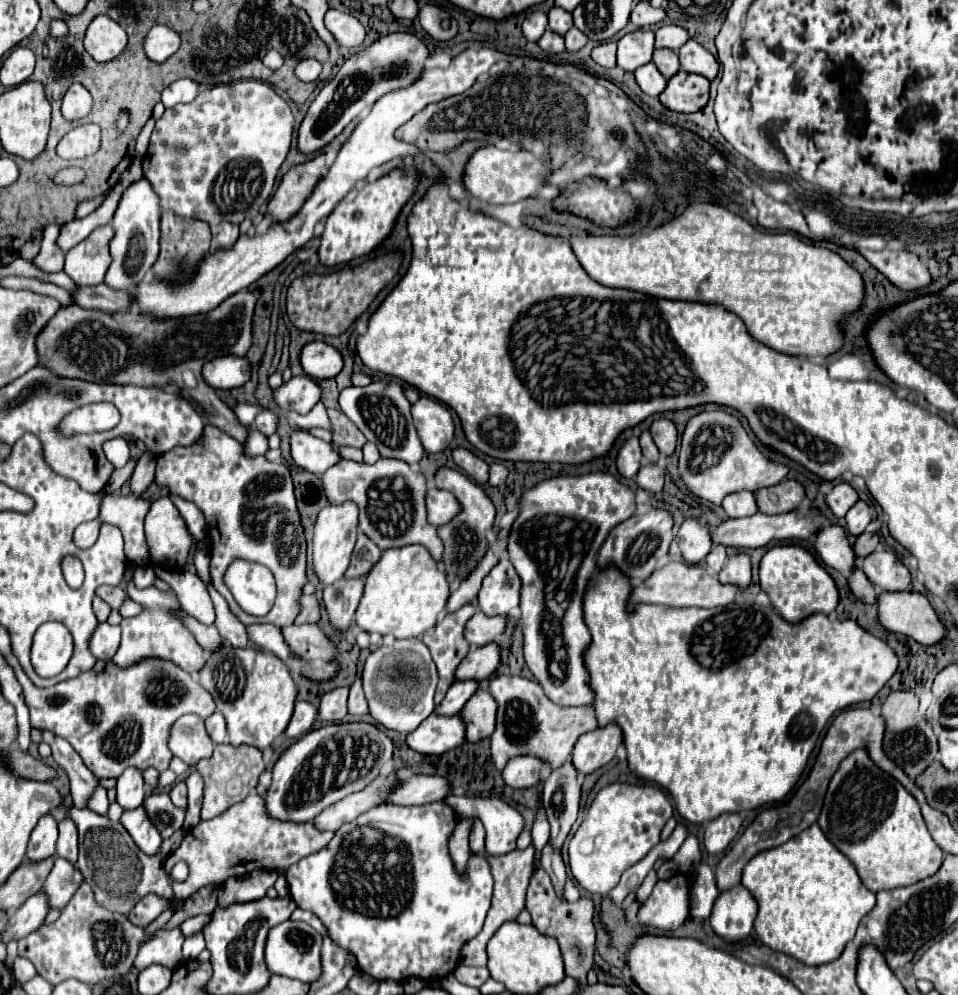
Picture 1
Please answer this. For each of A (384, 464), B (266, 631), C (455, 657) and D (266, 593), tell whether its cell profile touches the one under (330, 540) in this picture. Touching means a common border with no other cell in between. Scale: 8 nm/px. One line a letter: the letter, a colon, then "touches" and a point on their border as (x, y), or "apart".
A: touches (353, 504)
B: apart
C: apart
D: apart

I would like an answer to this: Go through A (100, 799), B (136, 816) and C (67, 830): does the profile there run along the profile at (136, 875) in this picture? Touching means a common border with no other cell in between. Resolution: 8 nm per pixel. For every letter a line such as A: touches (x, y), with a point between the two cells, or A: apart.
A: touches (96, 812)
B: touches (134, 840)
C: touches (77, 837)

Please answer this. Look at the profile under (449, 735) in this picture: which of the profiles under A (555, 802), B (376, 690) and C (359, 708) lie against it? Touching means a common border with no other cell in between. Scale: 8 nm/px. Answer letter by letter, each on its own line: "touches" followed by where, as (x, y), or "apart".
A: apart
B: touches (420, 723)
C: apart

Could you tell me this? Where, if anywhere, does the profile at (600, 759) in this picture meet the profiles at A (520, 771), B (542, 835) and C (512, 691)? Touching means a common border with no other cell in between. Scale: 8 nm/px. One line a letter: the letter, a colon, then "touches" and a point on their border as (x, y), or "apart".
A: apart
B: apart
C: touches (578, 738)

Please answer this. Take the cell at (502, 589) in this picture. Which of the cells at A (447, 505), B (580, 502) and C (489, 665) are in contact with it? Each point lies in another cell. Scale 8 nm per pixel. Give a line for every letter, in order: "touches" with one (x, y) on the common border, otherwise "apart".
A: apart
B: touches (520, 581)
C: apart

